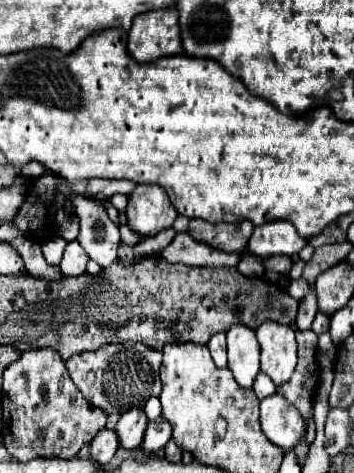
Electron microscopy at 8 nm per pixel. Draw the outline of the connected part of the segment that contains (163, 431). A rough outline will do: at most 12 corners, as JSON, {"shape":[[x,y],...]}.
{"shape":[[162,417],[148,423],[142,455],[154,457],[172,437]]}

